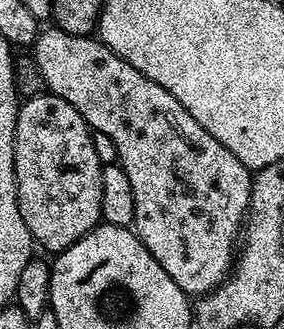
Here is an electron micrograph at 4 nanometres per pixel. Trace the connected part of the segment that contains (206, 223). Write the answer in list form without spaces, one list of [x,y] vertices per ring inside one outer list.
[[[54,25],[51,26],[51,31],[39,30],[32,48],[32,57],[36,61],[36,65],[40,65],[40,73],[46,82],[46,91],[68,101],[68,105],[72,105],[72,109],[76,109],[76,113],[80,113],[80,117],[84,117],[91,132],[99,131],[104,133],[104,137],[112,137],[118,154],[117,164],[124,169],[124,173],[128,173],[128,182],[132,184],[132,197],[136,197],[136,217],[132,230],[148,249],[148,253],[152,253],[152,257],[156,257],[156,261],[160,261],[160,269],[164,269],[164,273],[168,273],[168,277],[172,277],[172,281],[176,281],[176,285],[180,285],[180,289],[187,297],[201,297],[213,291],[230,274],[234,265],[236,244],[239,242],[240,232],[246,221],[246,212],[250,209],[252,182],[250,168],[242,164],[240,157],[236,157],[236,153],[224,149],[224,145],[220,145],[220,141],[216,141],[216,137],[212,137],[212,133],[208,133],[208,129],[201,127],[192,117],[192,113],[188,113],[188,109],[184,109],[184,105],[180,105],[180,101],[176,101],[176,97],[172,97],[172,93],[168,93],[168,89],[156,85],[156,81],[144,77],[144,73],[140,73],[140,69],[132,69],[132,65],[128,65],[128,61],[124,61],[119,55],[112,53],[112,49],[105,47],[101,39],[90,35],[64,33]]]

